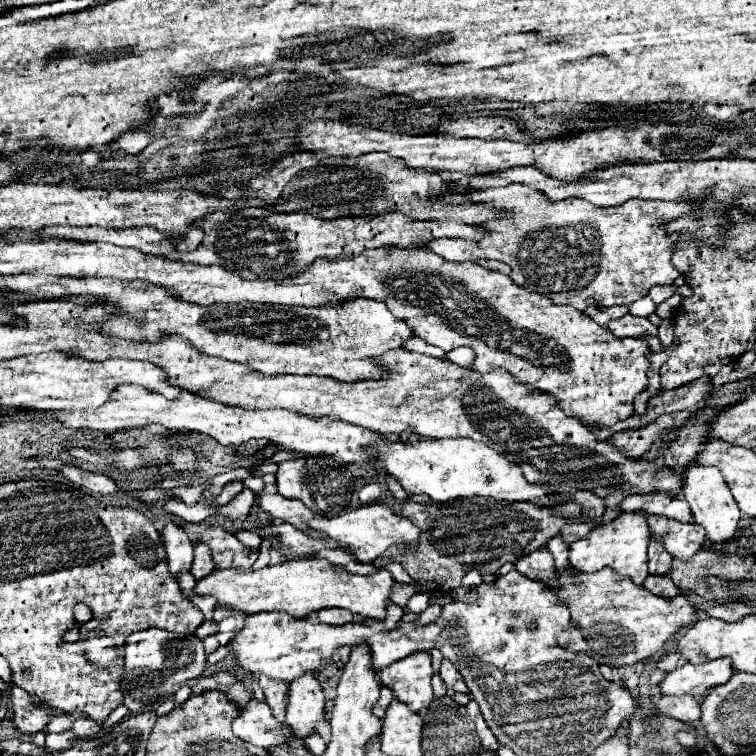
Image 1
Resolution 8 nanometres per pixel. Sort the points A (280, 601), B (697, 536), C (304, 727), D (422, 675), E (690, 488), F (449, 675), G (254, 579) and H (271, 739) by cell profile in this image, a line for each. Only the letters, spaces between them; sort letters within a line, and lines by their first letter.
A G
B
C
D
E
F
H

